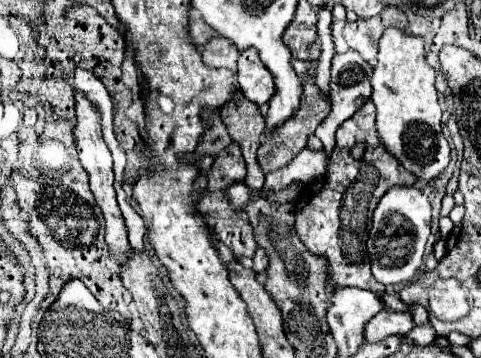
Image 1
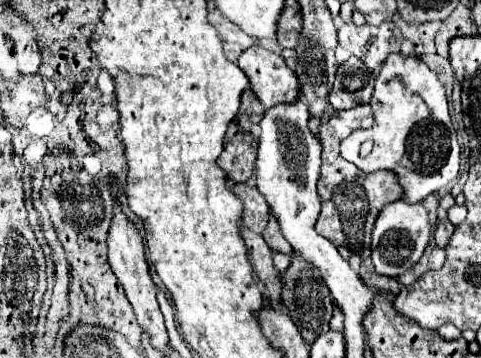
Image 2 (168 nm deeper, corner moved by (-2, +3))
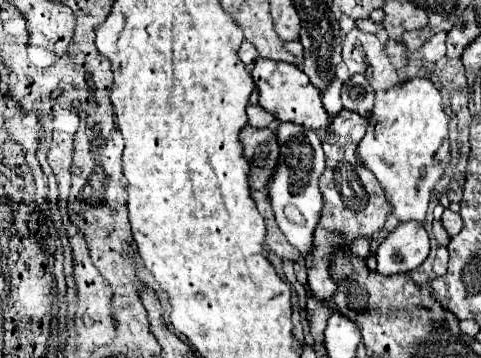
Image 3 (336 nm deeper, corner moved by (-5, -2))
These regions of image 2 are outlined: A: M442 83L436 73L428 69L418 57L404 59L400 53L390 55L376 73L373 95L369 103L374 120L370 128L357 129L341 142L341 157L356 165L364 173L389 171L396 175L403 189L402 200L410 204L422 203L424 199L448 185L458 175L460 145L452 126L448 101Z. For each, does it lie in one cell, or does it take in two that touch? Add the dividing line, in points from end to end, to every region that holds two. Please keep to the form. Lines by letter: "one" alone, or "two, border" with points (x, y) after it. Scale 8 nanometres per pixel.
A: one

